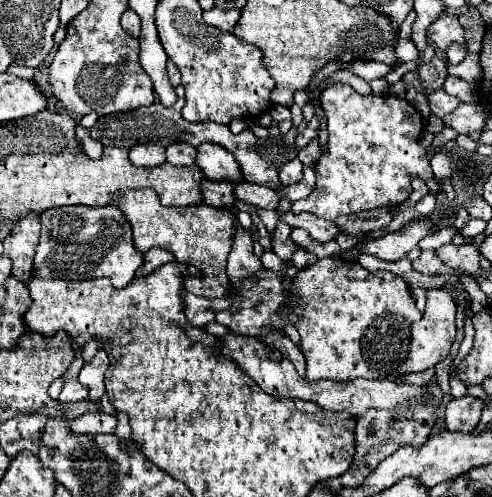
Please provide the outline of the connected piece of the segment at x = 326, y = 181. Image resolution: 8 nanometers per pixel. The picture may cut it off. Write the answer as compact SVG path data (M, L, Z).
M333 83L321 93L327 115L327 151L315 163L317 183L309 199L293 203L293 211L309 211L321 219L335 221L339 215L359 213L375 207L397 207L413 193L411 179L433 179L429 155L421 147L421 113L405 99L393 95L363 97L351 85Z

